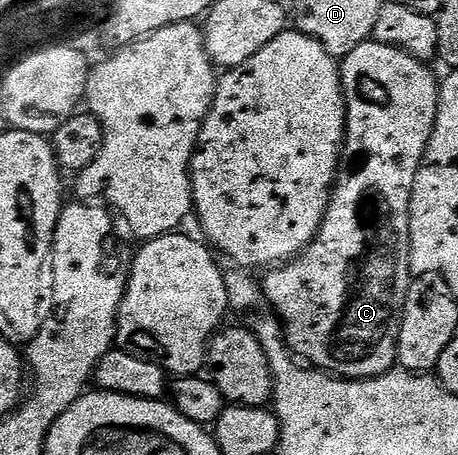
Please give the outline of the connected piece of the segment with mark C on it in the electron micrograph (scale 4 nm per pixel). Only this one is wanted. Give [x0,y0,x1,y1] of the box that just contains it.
[262,41,440,379]

